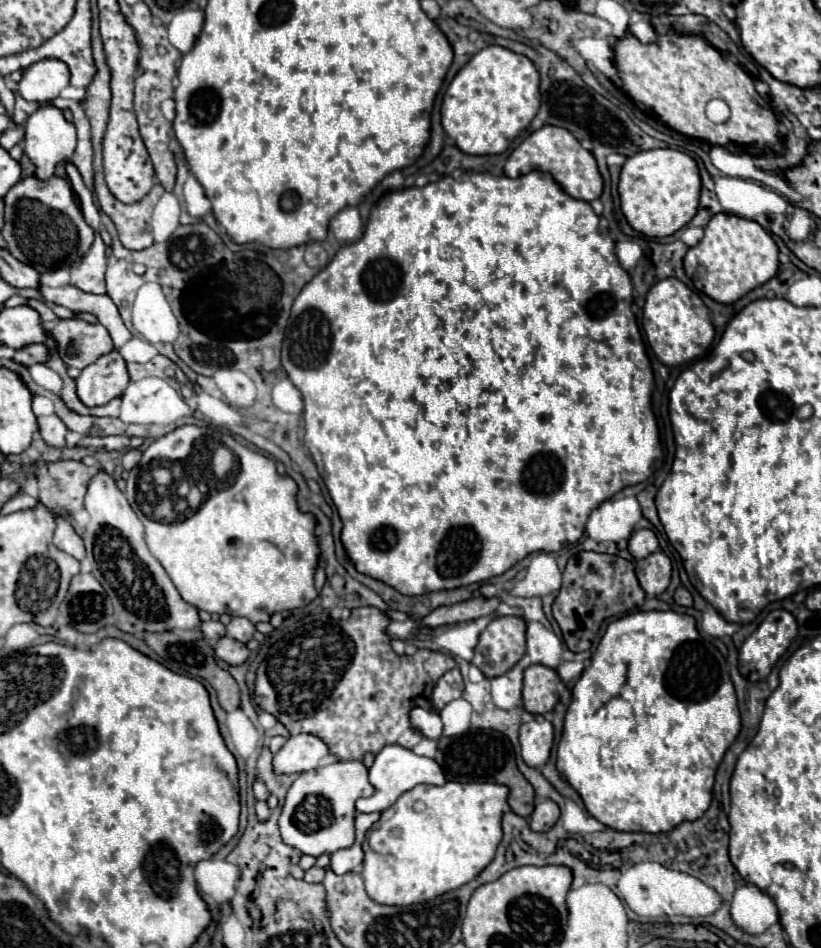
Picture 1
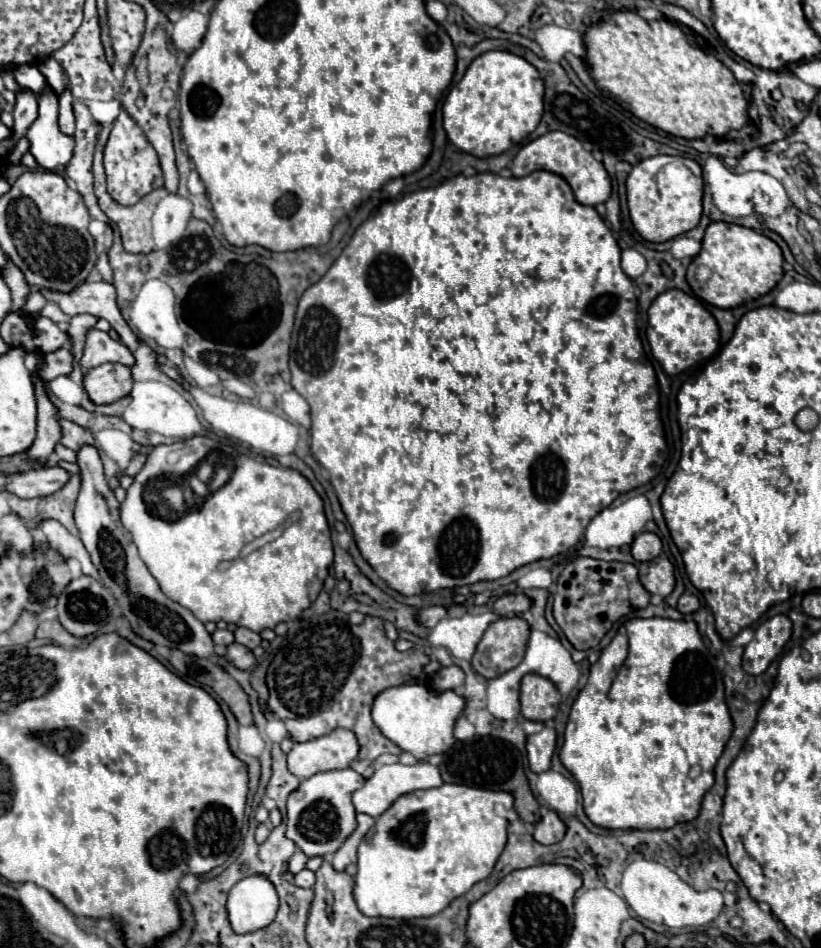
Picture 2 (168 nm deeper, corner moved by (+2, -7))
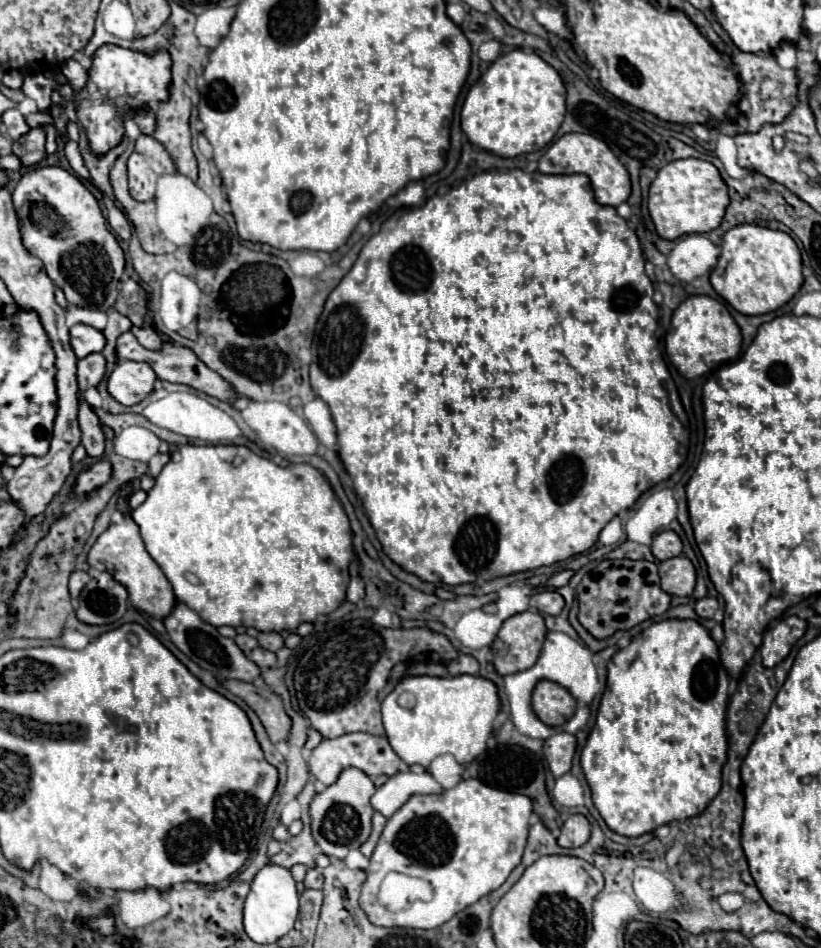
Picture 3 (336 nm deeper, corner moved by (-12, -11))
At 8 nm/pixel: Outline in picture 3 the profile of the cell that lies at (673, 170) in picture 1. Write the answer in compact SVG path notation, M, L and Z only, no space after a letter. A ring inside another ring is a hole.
M698 158L674 160L666 164L662 170L658 170L648 194L648 212L656 232L666 240L676 240L684 234L704 234L718 228L728 204L728 186L722 180L718 168Z

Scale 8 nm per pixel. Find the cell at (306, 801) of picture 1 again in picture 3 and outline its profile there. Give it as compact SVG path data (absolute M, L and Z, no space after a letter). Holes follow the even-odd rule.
M348 768L340 774L340 778L328 786L322 794L316 794L316 798L310 804L310 816L312 816L312 836L316 838L318 846L326 856L332 858L346 858L350 850L360 848L370 832L372 832L372 804L370 796L374 794L372 780L356 768Z

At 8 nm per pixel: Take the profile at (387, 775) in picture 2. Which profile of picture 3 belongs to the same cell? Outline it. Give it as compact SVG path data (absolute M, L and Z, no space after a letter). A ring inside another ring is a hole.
M398 772L396 776L390 776L386 784L382 784L374 796L372 806L386 818L390 818L410 796L414 794L438 794L444 788L432 778L430 772Z

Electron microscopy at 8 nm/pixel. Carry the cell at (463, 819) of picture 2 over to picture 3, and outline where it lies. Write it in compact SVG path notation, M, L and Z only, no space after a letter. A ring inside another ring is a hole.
M474 778L460 780L458 786L428 796L434 798L410 796L410 800L388 818L374 848L368 878L360 894L360 908L374 926L438 928L482 896L498 890L522 860L532 814L530 798L490 788ZM390 870L428 880L434 886L434 898L430 902L412 902L400 912L390 912L378 900L380 882Z

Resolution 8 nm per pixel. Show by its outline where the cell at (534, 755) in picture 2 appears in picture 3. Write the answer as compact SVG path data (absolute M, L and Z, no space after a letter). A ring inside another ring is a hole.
M558 732L544 740L544 754L554 778L564 776L572 768L572 758L576 752L576 736L568 732Z

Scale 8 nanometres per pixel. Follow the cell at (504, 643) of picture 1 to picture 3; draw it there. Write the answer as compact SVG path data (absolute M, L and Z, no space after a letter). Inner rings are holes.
M526 610L510 616L496 640L492 642L494 668L498 674L514 674L528 670L538 660L546 636L544 618L536 610Z

